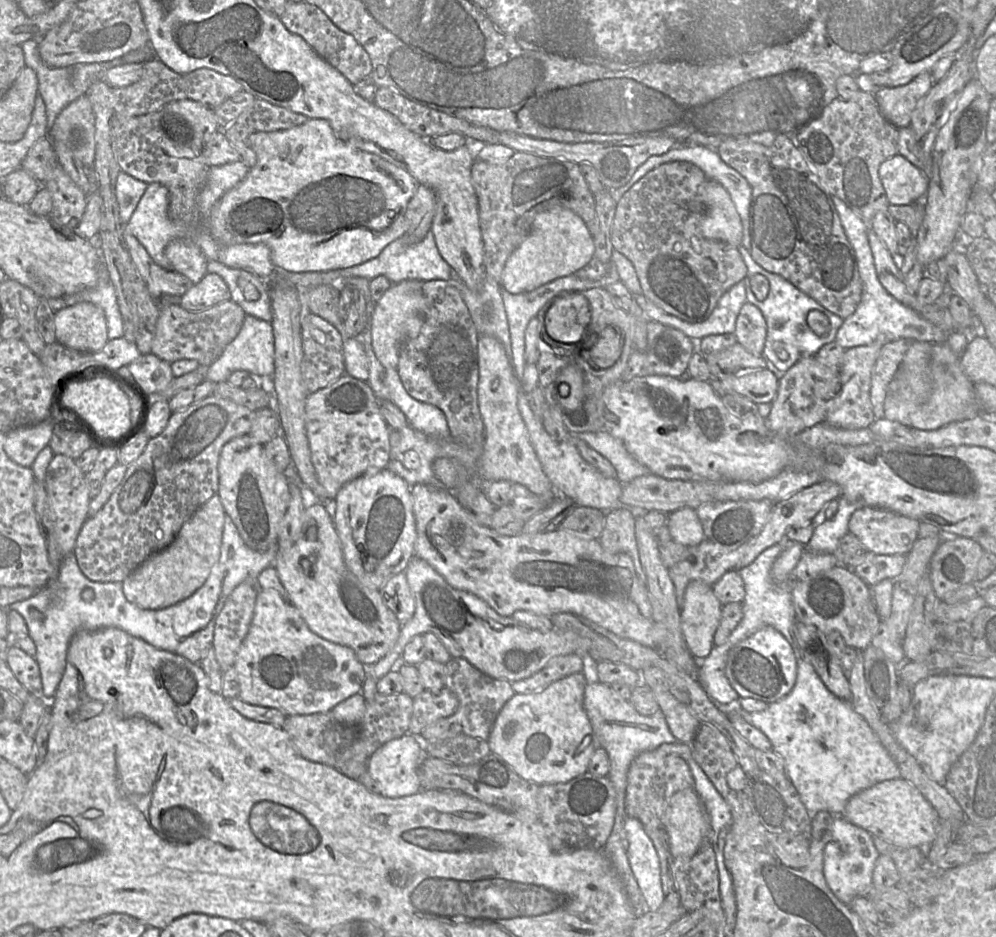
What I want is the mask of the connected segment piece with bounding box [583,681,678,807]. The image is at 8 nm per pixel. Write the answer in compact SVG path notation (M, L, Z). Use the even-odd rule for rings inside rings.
M599 681L587 683L583 705L598 748L603 748L609 756L610 768L607 776L615 789L616 807L625 806L627 771L633 759L641 752L655 750L662 744L678 741L671 733L660 710L651 716L641 715L629 700L615 694L608 685Z

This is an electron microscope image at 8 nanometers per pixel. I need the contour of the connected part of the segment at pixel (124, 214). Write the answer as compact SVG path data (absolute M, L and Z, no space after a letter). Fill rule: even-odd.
M123 171L118 174L115 190L121 224L126 225L129 222L147 185Z

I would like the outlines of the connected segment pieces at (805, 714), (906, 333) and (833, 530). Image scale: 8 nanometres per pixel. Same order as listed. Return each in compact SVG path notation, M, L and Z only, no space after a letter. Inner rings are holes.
M796 640L792 649L797 662L796 681L784 698L767 704L763 711L753 713L743 710L738 699L730 703L714 703L725 714L741 716L768 737L772 750L782 758L786 776L795 787L809 815L819 811L841 815L851 797L882 781L900 778L900 771L879 738L863 717L854 711L850 702L837 698L826 688L813 666L802 656Z
M831 195L831 199L839 214L845 234L854 249L862 282L862 300L856 311L844 319L834 342L845 349L870 346L874 343L887 343L899 339L946 343L948 335L952 332L941 330L915 310L896 300L882 286L877 276L869 243L868 231L870 228L868 224L855 214L840 198Z
M840 496L836 514L833 518L826 519L814 527L813 535L805 545L805 549L815 553L833 554L839 540L849 532L848 524L851 515L860 506Z

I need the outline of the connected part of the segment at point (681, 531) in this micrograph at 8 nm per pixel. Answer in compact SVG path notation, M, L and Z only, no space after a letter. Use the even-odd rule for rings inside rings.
M684 507L667 514L665 526L671 540L684 546L697 545L703 539L701 522L694 509Z

